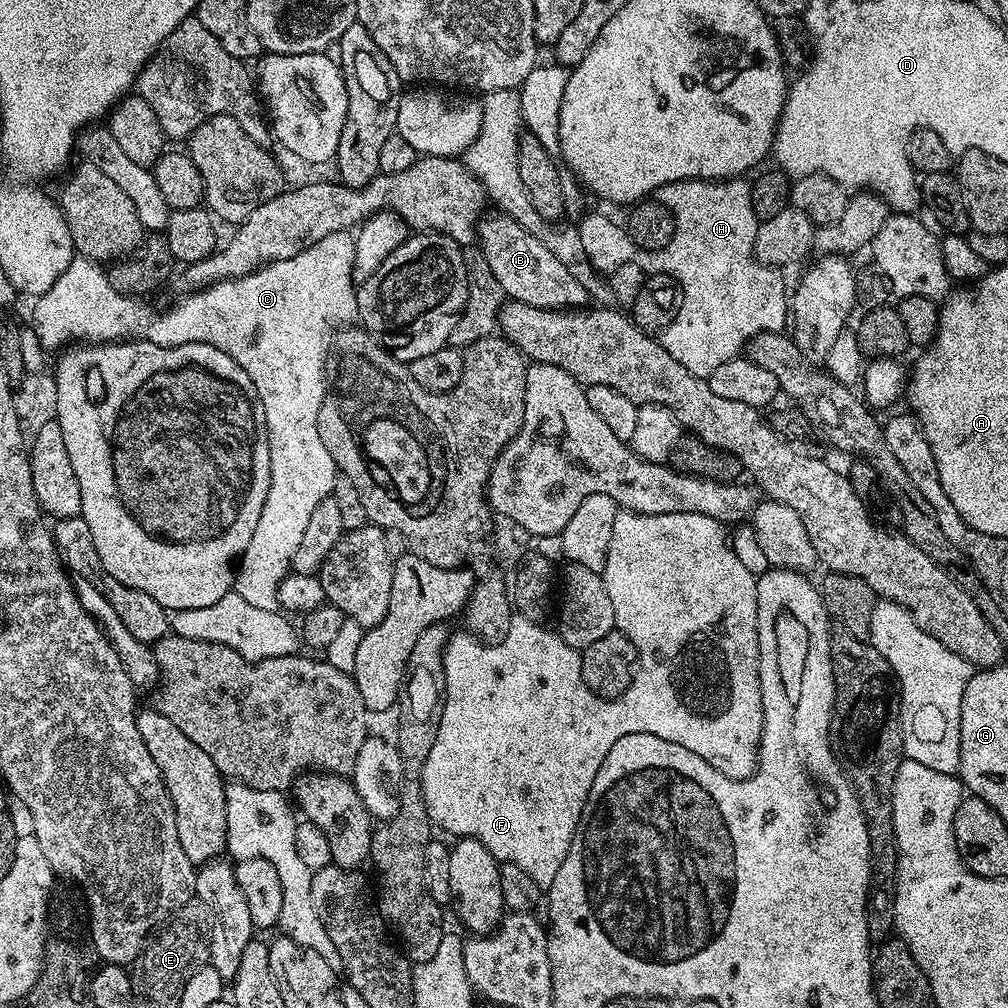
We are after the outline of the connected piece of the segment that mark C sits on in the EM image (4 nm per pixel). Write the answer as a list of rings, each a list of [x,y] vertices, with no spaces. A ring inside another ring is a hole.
[[[351,235],[330,236],[313,248],[302,250],[302,254],[294,254],[294,258],[275,260],[256,272],[220,280],[185,295],[188,297],[181,304],[162,313],[146,332],[147,339],[167,348],[187,344],[218,346],[222,354],[230,354],[230,358],[250,374],[250,382],[254,382],[254,390],[258,390],[258,398],[262,398],[270,442],[270,490],[266,494],[266,506],[262,506],[262,518],[258,518],[258,530],[254,530],[254,538],[250,546],[246,546],[234,572],[235,592],[246,598],[250,606],[259,606],[262,610],[277,607],[278,586],[292,571],[294,550],[298,550],[302,542],[310,514],[318,502],[333,495],[338,479],[334,458],[330,458],[330,450],[326,450],[322,438],[318,438],[318,410],[326,391],[324,344],[320,341],[320,332],[330,331],[332,319],[346,315],[348,308],[350,312],[350,306],[355,305],[355,253],[356,242]]]

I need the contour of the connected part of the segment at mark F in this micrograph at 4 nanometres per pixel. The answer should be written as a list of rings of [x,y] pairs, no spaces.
[[[516,614],[513,615],[512,621],[508,623],[508,632],[500,637],[495,646],[485,646],[475,635],[473,635],[473,633],[467,630],[461,630],[457,636],[455,633],[455,635],[451,637],[450,643],[444,649],[444,709],[442,710],[442,718],[440,719],[440,725],[438,726],[438,734],[434,738],[434,746],[430,746],[430,758],[426,758],[426,766],[420,775],[420,785],[422,786],[422,794],[424,795],[424,801],[426,802],[428,817],[431,818],[433,825],[435,825],[439,831],[441,828],[442,831],[449,832],[449,834],[452,835],[452,838],[467,838],[469,840],[482,842],[482,846],[486,846],[486,850],[490,850],[490,854],[497,862],[500,864],[513,864],[514,866],[518,866],[518,870],[526,870],[526,874],[530,874],[530,878],[534,878],[534,882],[541,890],[547,890],[552,886],[554,874],[558,874],[558,866],[562,866],[562,862],[566,862],[566,854],[570,850],[570,842],[574,838],[576,827],[580,821],[580,815],[586,806],[586,798],[590,794],[590,786],[594,786],[594,778],[599,776],[600,767],[606,758],[606,754],[610,750],[610,746],[614,746],[614,742],[618,742],[618,738],[624,736],[620,732],[620,724],[612,724],[612,708],[620,708],[620,696],[616,696],[612,700],[601,700],[600,697],[595,696],[584,684],[584,679],[582,678],[582,666],[579,662],[572,662],[572,664],[556,664],[557,641],[554,639],[554,636],[554,641],[552,641],[551,634],[548,633],[544,627],[545,625],[543,623],[536,623],[526,619],[522,615]]]

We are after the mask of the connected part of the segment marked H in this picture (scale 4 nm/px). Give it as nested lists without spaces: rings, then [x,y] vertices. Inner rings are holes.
[[[733,178],[731,180],[679,180],[678,182],[670,182],[666,186],[662,186],[654,194],[662,206],[666,206],[674,214],[676,219],[676,233],[674,238],[662,250],[657,252],[641,251],[640,264],[645,268],[645,273],[655,274],[661,272],[667,276],[672,276],[682,286],[684,297],[682,298],[682,310],[678,310],[678,318],[674,318],[674,322],[670,322],[670,326],[666,326],[663,332],[659,333],[658,339],[662,347],[666,350],[666,354],[670,354],[670,358],[682,362],[682,366],[686,366],[686,370],[690,370],[690,374],[707,378],[714,370],[718,370],[722,358],[736,358],[745,351],[749,340],[752,340],[758,334],[763,332],[780,332],[781,329],[789,323],[790,320],[790,296],[784,292],[784,280],[780,277],[781,273],[777,269],[772,268],[768,264],[763,264],[756,257],[754,250],[754,238],[758,238],[758,230],[760,229],[760,220],[754,214],[754,202],[752,201],[752,185],[747,179]]]

